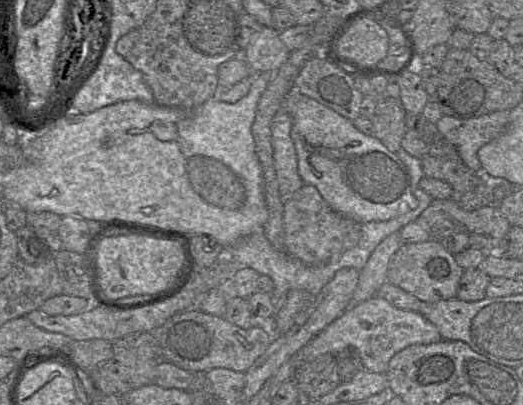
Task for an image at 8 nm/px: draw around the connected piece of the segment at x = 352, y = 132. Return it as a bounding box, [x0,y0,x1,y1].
[282,90,418,223]

